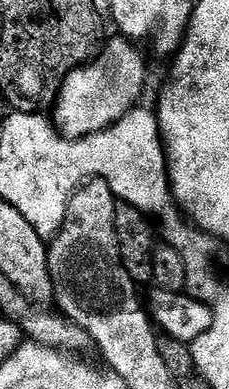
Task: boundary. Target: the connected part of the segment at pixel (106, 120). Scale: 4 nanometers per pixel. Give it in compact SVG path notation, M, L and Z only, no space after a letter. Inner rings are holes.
M129 39L113 41L100 50L96 59L74 69L61 82L61 92L51 110L51 121L62 137L77 141L104 129L110 129L132 109L138 108L141 92L145 89L145 61Z

